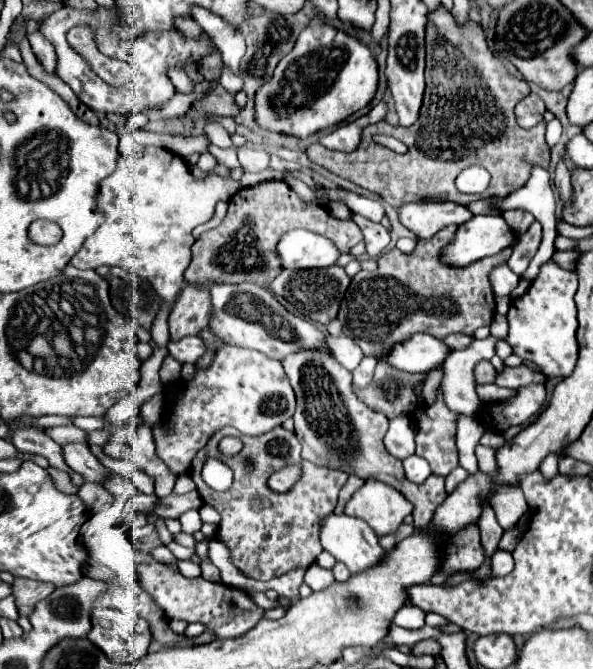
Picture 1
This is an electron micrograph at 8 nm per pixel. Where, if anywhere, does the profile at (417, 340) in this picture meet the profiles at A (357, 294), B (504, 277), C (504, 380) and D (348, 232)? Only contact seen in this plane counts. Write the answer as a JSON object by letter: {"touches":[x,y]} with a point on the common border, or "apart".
{"A":{"touches":[408,338]},"B":"apart","C":"apart","D":"apart"}

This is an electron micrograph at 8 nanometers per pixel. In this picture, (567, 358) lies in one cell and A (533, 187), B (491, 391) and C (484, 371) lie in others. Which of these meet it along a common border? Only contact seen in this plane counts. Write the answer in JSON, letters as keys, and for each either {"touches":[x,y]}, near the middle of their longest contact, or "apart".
{"A":{"touches":[539,270]},"B":"apart","C":"apart"}

